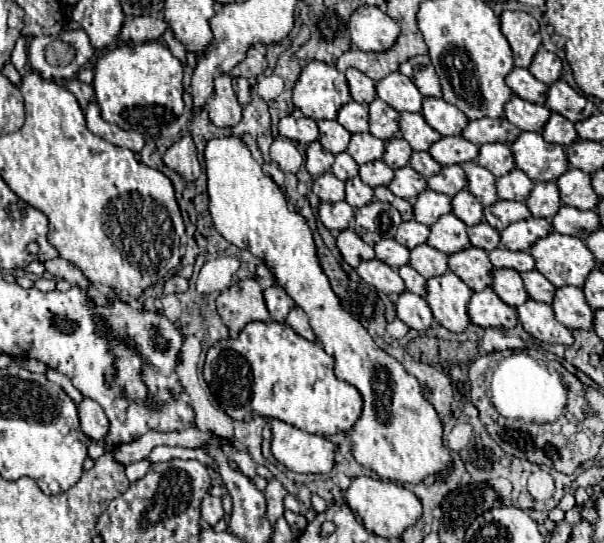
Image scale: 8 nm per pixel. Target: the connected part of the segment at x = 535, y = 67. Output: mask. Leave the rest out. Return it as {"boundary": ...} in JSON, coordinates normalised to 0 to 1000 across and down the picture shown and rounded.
{"boundary":[[[896,87],[896,90],[889,94],[889,101],[882,105],[882,116],[879,116],[876,131],[879,131],[892,149],[912,157],[912,153],[919,153],[922,145],[929,145],[929,138],[932,138],[932,112],[929,112],[919,98],[912,98],[912,94],[906,94],[902,87]]]}

